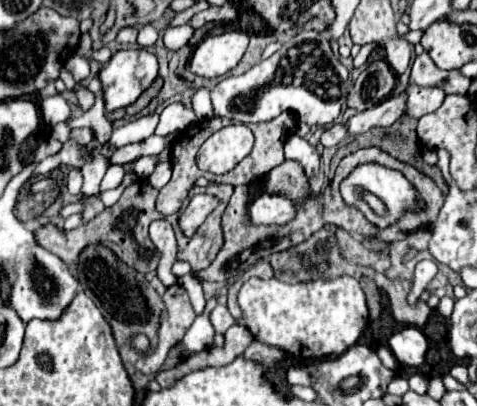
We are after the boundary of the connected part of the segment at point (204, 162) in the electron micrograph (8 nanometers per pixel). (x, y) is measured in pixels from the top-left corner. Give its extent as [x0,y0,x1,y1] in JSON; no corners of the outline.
[197,124,254,174]

